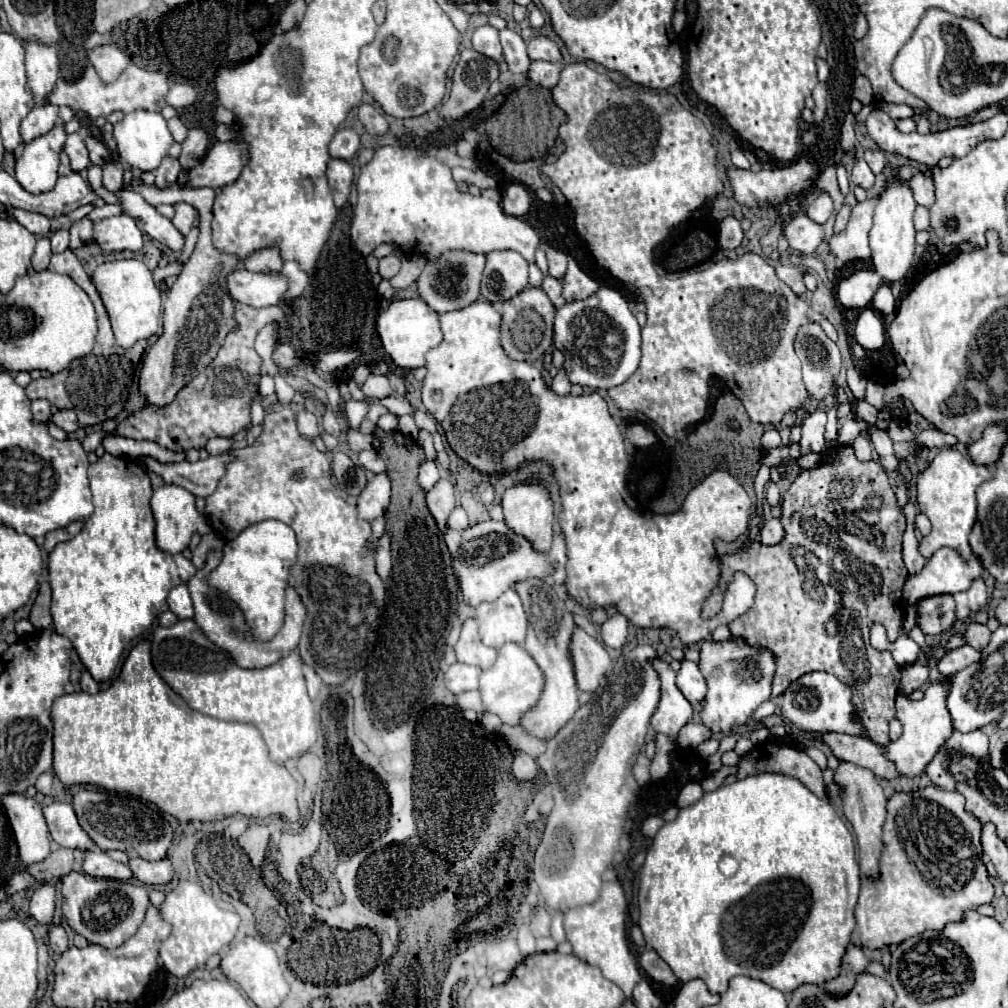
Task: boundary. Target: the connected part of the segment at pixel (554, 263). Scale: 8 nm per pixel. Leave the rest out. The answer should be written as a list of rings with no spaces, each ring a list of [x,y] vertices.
[[[549,248],[547,250],[547,262],[549,262],[549,274],[557,280],[561,280],[565,276],[567,270],[567,254]]]

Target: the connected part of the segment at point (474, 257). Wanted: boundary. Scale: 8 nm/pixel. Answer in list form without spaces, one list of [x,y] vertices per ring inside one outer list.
[[[445,252],[437,262],[427,262],[421,276],[417,278],[421,298],[429,298],[429,304],[435,312],[449,312],[457,308],[465,308],[479,298],[479,282],[485,266],[483,254],[473,252]]]

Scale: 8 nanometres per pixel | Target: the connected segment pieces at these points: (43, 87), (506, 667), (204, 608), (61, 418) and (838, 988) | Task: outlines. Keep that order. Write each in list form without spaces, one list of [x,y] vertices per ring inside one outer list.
[[[23,42],[27,50],[27,90],[35,98],[35,106],[49,104],[49,96],[55,90],[59,78],[59,58],[55,46],[43,46],[37,42]]]
[[[503,644],[497,662],[481,674],[481,696],[487,712],[493,712],[507,726],[519,726],[523,716],[535,708],[545,688],[545,676],[531,654],[519,644]]]
[[[221,550],[211,552],[209,558],[207,558],[205,568],[197,570],[197,574],[187,584],[189,594],[193,598],[193,608],[195,608],[193,620],[197,622],[197,626],[205,632],[205,636],[215,646],[219,646],[221,650],[227,650],[233,656],[233,662],[239,668],[265,668],[269,664],[275,664],[277,660],[281,660],[281,656],[285,656],[285,652],[291,652],[291,650],[297,648],[299,636],[301,636],[301,624],[303,624],[303,618],[305,618],[305,606],[301,604],[301,598],[297,596],[297,592],[293,588],[287,588],[287,596],[285,596],[285,620],[283,620],[281,630],[275,634],[273,640],[259,640],[259,638],[251,636],[251,628],[245,622],[245,616],[237,608],[237,604],[229,596],[225,596],[225,594],[223,594],[223,600],[221,600],[221,590],[217,590],[215,586],[211,586],[207,582],[207,576],[219,566],[221,556],[223,556]]]
[[[59,410],[57,414],[53,414],[53,422],[55,422],[59,428],[63,428],[67,434],[71,434],[71,432],[75,432],[75,430],[79,428],[79,424],[77,424],[77,414],[75,414],[73,410]]]
[[[849,944],[847,946],[847,952],[841,960],[841,966],[839,966],[839,976],[833,978],[833,980],[827,980],[823,984],[823,988],[835,996],[841,996],[845,992],[849,992],[855,984],[855,978],[859,972],[863,972],[869,964],[869,958],[863,954],[861,948]]]

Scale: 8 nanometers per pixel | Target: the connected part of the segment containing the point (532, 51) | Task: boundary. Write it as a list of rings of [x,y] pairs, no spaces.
[[[533,36],[527,42],[527,54],[531,60],[549,60],[549,62],[561,62],[561,52],[557,44],[545,36]]]

